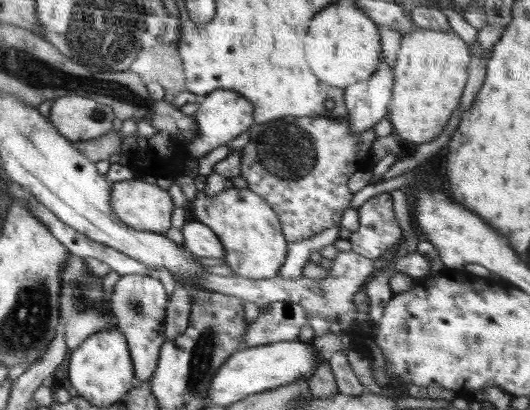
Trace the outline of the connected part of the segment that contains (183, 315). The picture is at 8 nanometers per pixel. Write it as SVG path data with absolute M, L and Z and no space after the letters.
M177 283L171 301L166 307L164 339L175 339L186 332L191 313L190 296L187 286Z

